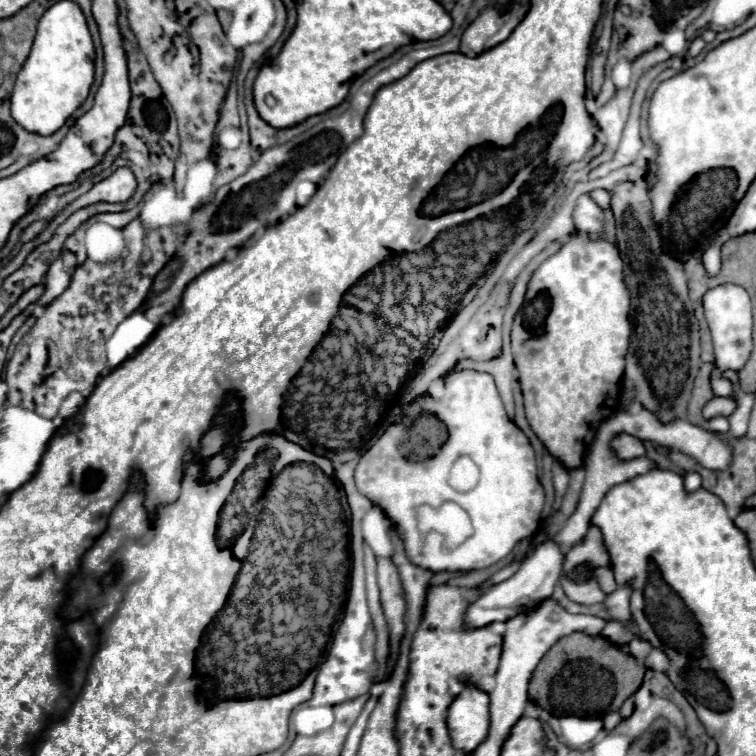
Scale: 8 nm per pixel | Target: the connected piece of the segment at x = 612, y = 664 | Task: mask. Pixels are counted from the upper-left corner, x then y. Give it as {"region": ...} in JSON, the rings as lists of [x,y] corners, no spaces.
{"region":[[[574,632],[560,638],[538,664],[530,682],[530,700],[554,716],[604,718],[608,712],[620,710],[624,700],[632,696],[644,682],[646,666],[624,654],[610,640]]]}

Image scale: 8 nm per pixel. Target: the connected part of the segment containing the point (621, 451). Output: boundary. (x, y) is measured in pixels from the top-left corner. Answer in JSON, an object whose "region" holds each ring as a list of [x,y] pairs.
{"region":[[[626,432],[614,436],[610,446],[612,446],[618,460],[630,460],[632,456],[644,456],[646,454],[644,442],[632,434],[626,434]]]}

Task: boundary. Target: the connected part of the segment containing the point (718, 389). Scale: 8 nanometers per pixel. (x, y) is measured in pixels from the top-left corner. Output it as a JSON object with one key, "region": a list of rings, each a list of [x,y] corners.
{"region":[[[722,284],[708,290],[702,298],[704,316],[712,332],[714,354],[716,354],[716,372],[712,374],[712,390],[716,396],[734,396],[732,384],[722,378],[724,370],[742,370],[752,352],[752,306],[748,292],[736,284]]]}

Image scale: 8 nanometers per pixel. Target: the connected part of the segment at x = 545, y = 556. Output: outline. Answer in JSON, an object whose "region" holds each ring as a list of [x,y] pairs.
{"region":[[[550,540],[540,544],[540,548],[536,548],[520,564],[520,568],[514,576],[492,586],[488,592],[482,592],[480,598],[476,598],[476,602],[472,602],[468,606],[468,610],[464,614],[464,628],[482,628],[492,622],[508,622],[510,618],[514,618],[518,614],[526,614],[532,608],[536,608],[538,604],[542,604],[544,600],[548,600],[560,578],[560,560],[564,560],[564,552],[560,552],[560,548],[556,548],[556,544],[552,544]]]}

